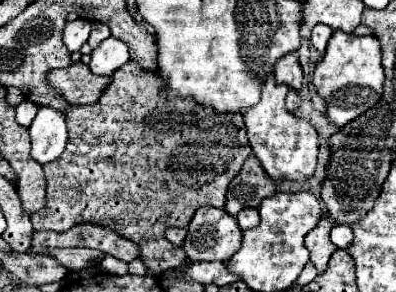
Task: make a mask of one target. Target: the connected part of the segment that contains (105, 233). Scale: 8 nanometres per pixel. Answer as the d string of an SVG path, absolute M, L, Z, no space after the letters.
M75 225L69 231L57 233L57 231L37 231L33 233L33 249L51 249L51 247L91 247L99 249L111 257L117 257L125 263L137 259L141 255L141 249L137 243L117 235L111 229L105 229L101 225Z

